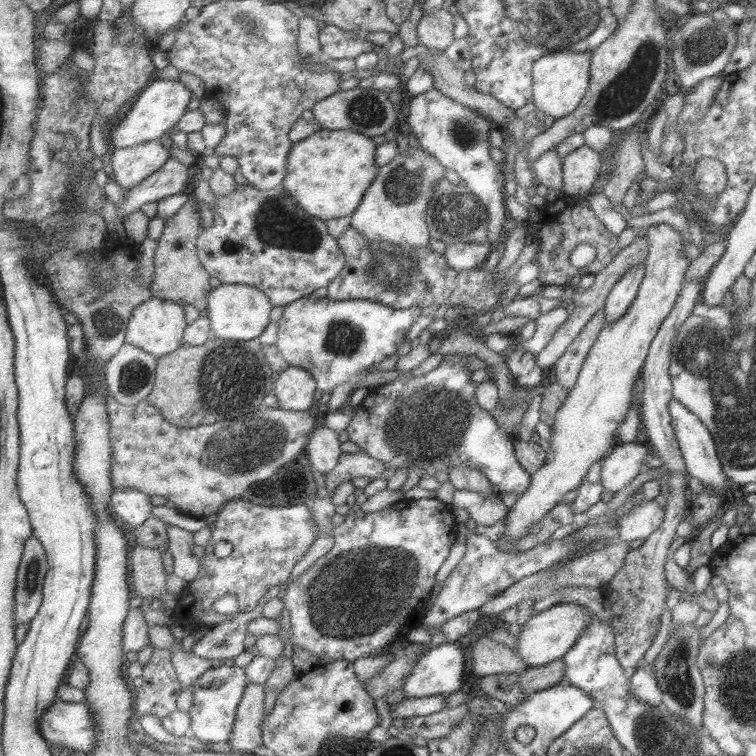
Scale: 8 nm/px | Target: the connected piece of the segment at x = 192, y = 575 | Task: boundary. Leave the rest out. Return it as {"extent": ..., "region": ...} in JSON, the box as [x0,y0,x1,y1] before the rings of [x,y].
{"extent":[168,526,202,583],"region":[[[168,526],[170,530],[169,548],[174,557],[174,573],[191,583],[194,583],[200,570],[202,570],[202,558],[194,554],[196,542],[194,542],[194,532],[178,528],[178,526]]]}

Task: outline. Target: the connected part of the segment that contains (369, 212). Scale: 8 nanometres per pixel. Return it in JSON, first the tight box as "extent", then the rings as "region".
{"extent":[352,145,448,248],"region":[[[421,145],[410,147],[406,153],[399,152],[394,160],[381,167],[379,178],[370,186],[362,206],[352,216],[353,226],[368,240],[430,248],[433,238],[428,224],[430,203],[439,182],[446,180],[448,170],[446,164]]]}

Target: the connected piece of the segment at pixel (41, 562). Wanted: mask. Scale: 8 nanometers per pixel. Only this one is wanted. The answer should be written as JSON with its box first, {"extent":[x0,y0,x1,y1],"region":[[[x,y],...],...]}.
{"extent":[16,535,50,626],"region":[[[37,535],[26,542],[17,592],[16,624],[26,626],[38,616],[45,603],[45,586],[50,572],[48,550]]]}

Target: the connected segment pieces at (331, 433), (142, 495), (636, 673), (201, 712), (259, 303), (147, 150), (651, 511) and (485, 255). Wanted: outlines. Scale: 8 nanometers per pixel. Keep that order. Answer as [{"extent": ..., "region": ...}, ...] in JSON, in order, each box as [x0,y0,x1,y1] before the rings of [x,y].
[{"extent":[309,424,344,476],"region":[[[327,424],[317,428],[309,448],[315,468],[325,476],[328,476],[340,464],[344,455],[340,434]]]},{"extent":[112,488,154,528],"region":[[[120,488],[114,493],[112,511],[126,523],[138,528],[152,518],[154,502],[150,494],[138,488]]]},{"extent":[629,664,663,706],"region":[[[641,664],[629,674],[630,677],[630,692],[642,700],[648,706],[661,706],[663,692],[658,686],[658,678],[654,667],[649,664]]]},{"extent":[192,663,250,747],"region":[[[219,663],[210,671],[203,673],[202,678],[194,685],[196,703],[192,707],[192,734],[200,741],[214,746],[229,747],[233,738],[239,708],[250,684],[247,668],[242,666],[225,666]]]},{"extent":[209,283,275,340],"region":[[[223,283],[210,295],[209,316],[212,318],[215,336],[228,340],[254,340],[265,334],[273,322],[275,304],[260,288],[249,284]]]},{"extent":[110,139,171,191],"region":[[[160,139],[128,148],[116,148],[110,174],[122,183],[124,190],[129,191],[158,173],[171,158],[171,151]]]},{"extent":[617,499,665,542],"region":[[[654,499],[636,504],[626,514],[617,516],[617,530],[620,532],[618,539],[624,542],[640,538],[646,540],[658,530],[664,518],[665,509]]]},{"extent":[446,242,494,272],"region":[[[458,242],[447,246],[446,255],[456,270],[464,272],[485,265],[494,249],[490,243]]]}]

